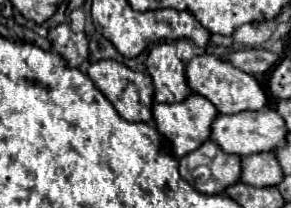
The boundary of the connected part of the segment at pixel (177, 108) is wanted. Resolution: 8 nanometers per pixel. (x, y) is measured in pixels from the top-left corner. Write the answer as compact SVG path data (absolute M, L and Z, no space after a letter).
M190 95L188 99L184 99L182 103L156 103L154 105L154 121L158 131L162 133L162 137L166 141L172 143L172 153L180 159L188 153L192 153L194 149L198 149L206 139L210 139L210 131L212 131L212 121L216 119L218 111L216 107L202 95Z

